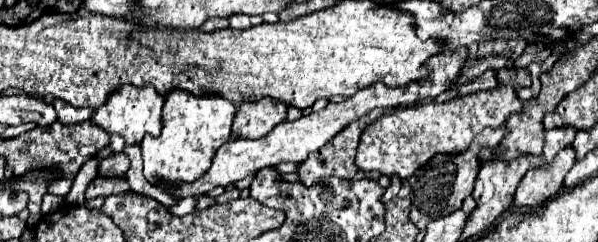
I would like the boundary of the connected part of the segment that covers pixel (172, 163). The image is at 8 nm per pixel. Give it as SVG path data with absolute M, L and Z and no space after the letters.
M173 90L167 94L163 106L163 128L157 138L145 136L141 142L143 150L143 174L145 178L165 190L177 188L185 182L195 182L201 178L219 150L229 136L231 136L231 122L235 116L235 104L221 96L193 96L187 90Z

